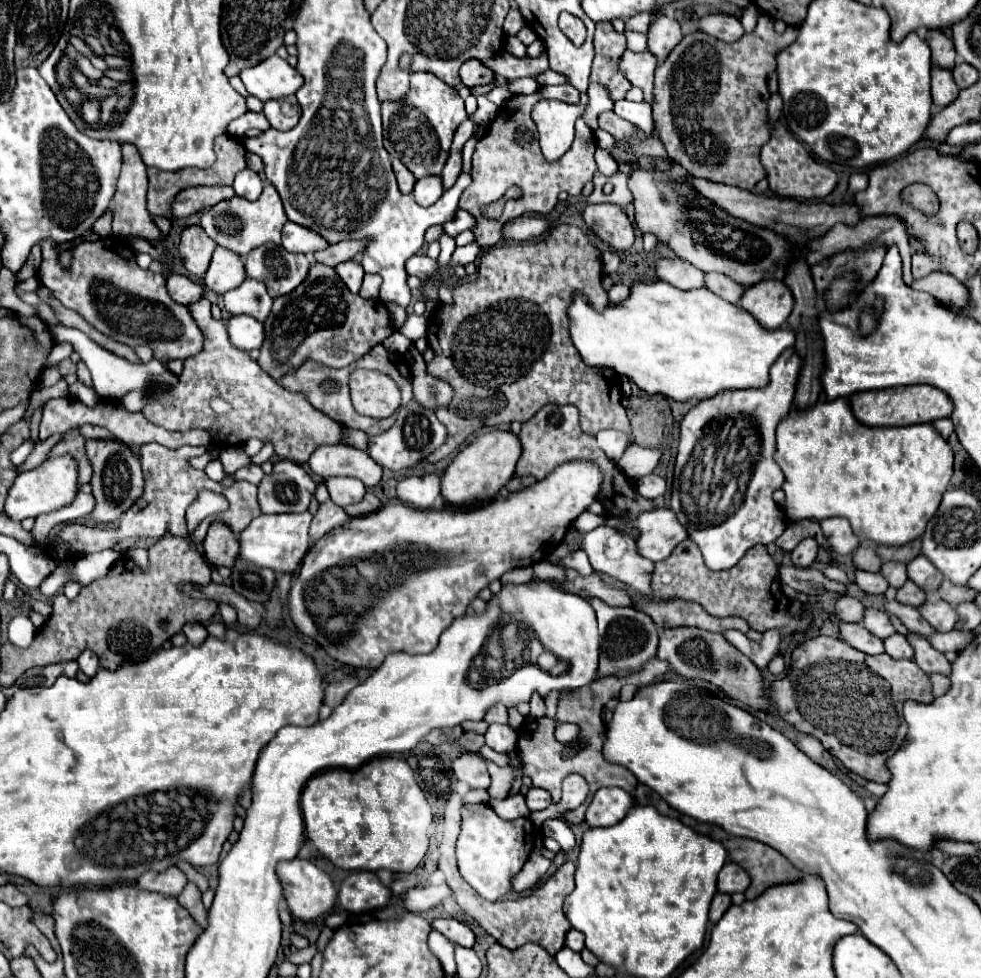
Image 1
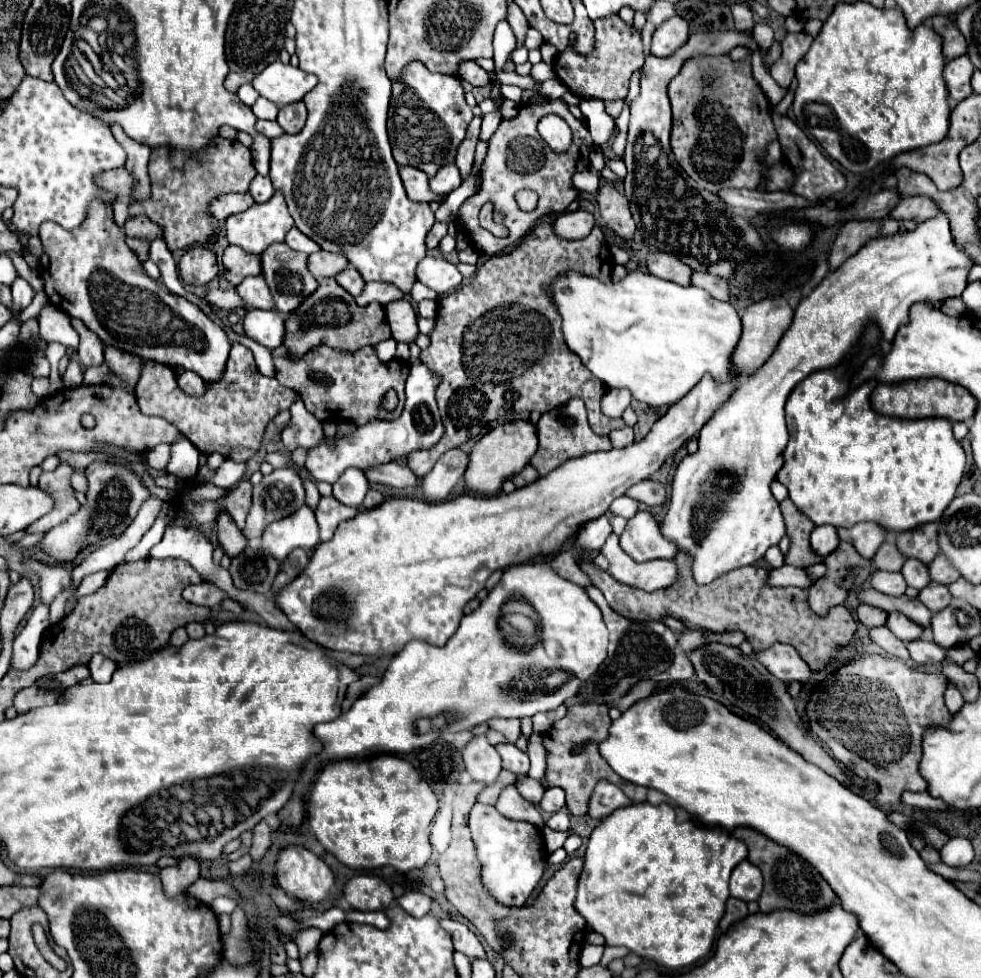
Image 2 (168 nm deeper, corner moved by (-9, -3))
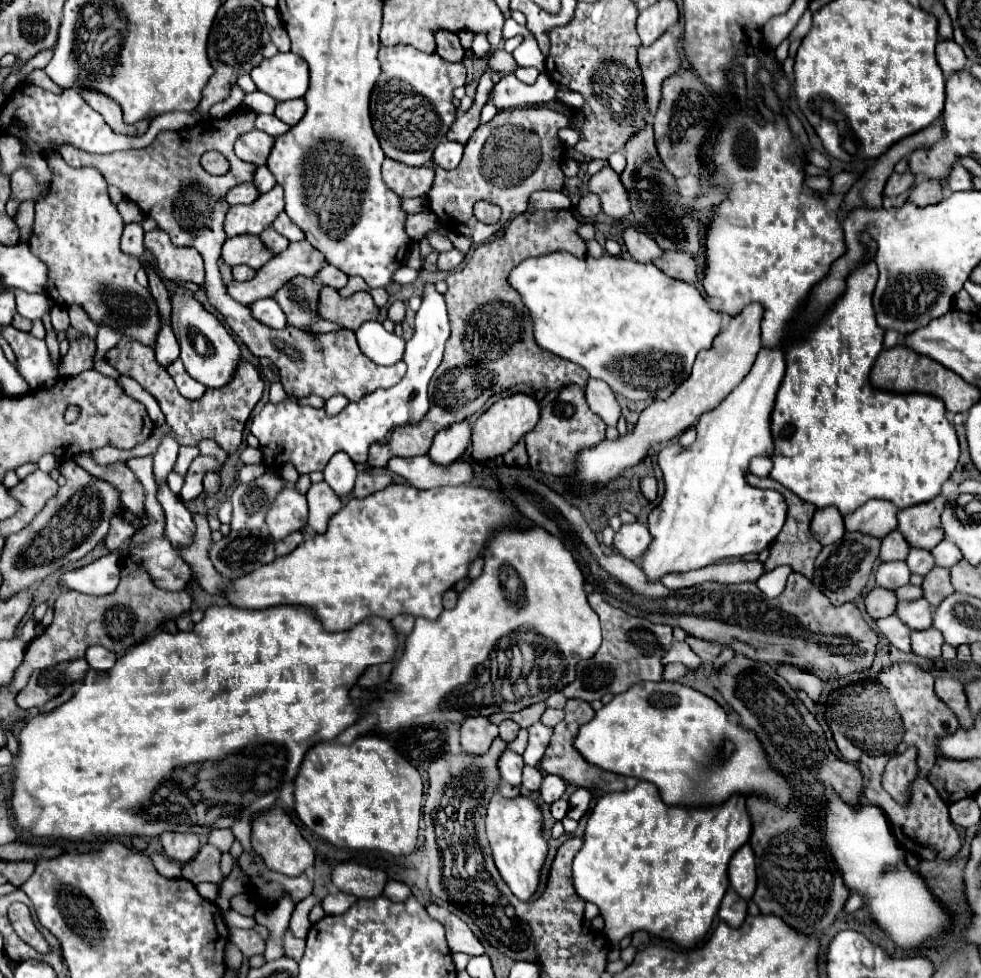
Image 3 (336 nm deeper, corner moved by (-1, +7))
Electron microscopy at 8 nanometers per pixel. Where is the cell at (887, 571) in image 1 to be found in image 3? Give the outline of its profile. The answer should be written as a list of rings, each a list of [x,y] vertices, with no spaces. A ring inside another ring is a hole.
[[[911,548],[909,550],[909,556],[907,556],[907,566],[913,574],[921,574],[925,576],[933,566],[935,566],[935,560],[931,556],[929,550],[919,550],[919,548]]]

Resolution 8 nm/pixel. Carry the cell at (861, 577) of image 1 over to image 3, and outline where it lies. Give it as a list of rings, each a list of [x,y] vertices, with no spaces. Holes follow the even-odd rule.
[[[885,562],[877,568],[877,574],[875,574],[877,584],[889,590],[897,590],[909,584],[909,578],[911,578],[911,572],[905,562]]]

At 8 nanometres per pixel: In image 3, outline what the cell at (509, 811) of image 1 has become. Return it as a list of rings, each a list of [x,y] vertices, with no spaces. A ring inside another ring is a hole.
[[[535,766],[523,768],[523,788],[527,788],[529,792],[537,792],[541,788],[541,780],[543,780],[543,774],[539,768]]]

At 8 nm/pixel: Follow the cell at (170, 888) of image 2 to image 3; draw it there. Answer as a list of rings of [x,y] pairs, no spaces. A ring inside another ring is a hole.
[[[163,832],[161,836],[161,844],[165,848],[165,854],[179,862],[185,864],[189,860],[193,860],[193,856],[197,854],[201,842],[197,834],[183,834],[183,832]]]

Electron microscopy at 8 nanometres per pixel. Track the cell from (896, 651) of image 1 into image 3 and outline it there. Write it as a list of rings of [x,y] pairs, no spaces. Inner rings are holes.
[[[937,628],[913,632],[911,634],[911,646],[913,646],[913,652],[923,656],[923,658],[939,658],[941,646],[943,646],[943,634],[937,632]]]

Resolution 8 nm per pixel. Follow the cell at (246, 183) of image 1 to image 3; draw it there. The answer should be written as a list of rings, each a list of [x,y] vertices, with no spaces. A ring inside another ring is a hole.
[[[259,166],[257,172],[255,172],[255,180],[253,180],[259,188],[259,192],[269,192],[277,182],[275,182],[275,176],[269,172],[267,166]]]

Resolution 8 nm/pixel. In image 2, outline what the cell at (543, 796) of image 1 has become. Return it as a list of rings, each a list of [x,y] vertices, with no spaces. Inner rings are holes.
[[[547,788],[547,790],[545,790],[545,796],[543,796],[541,804],[539,804],[539,808],[541,808],[543,812],[555,814],[555,812],[559,812],[563,806],[565,806],[565,792],[563,792],[561,788]]]

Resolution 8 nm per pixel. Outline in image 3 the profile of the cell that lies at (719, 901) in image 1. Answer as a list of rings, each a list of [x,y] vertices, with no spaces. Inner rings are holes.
[[[733,888],[725,892],[725,898],[721,900],[719,918],[727,922],[731,928],[739,928],[747,916],[747,900],[743,900]]]

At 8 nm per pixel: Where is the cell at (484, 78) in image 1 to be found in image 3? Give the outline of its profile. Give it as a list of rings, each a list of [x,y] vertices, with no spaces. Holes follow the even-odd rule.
[[[437,30],[435,44],[437,44],[437,54],[447,62],[461,62],[465,58],[465,50],[463,50],[459,36],[455,32]]]

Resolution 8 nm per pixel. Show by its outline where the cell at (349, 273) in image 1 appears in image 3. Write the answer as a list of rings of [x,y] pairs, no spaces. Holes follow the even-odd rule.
[[[325,264],[325,266],[317,272],[317,278],[321,280],[323,286],[331,286],[331,288],[335,288],[335,290],[343,288],[343,286],[347,284],[347,280],[349,280],[345,272],[339,272],[339,268],[335,268],[335,266],[331,266],[331,264]]]

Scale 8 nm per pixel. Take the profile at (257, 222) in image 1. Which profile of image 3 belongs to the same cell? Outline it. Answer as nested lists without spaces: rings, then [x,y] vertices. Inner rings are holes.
[[[275,186],[267,194],[261,194],[253,204],[231,206],[225,218],[225,232],[227,236],[261,234],[273,224],[279,212],[283,212],[283,188]]]

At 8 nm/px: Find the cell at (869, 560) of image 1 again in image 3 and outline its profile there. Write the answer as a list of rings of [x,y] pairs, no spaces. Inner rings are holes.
[[[893,530],[891,534],[887,534],[883,538],[881,544],[881,562],[891,562],[891,560],[905,560],[909,554],[909,542],[903,538],[903,534],[899,530]]]

